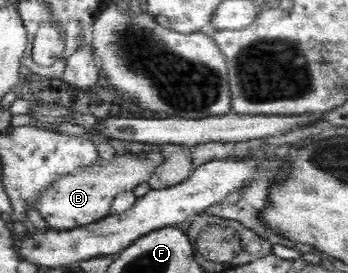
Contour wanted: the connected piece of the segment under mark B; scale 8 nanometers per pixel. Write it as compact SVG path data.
M163 150L147 152L145 156L137 156L133 152L131 156L117 156L111 160L99 158L97 162L90 163L89 167L78 168L69 175L54 180L41 195L35 204L37 210L51 226L52 230L69 230L91 225L110 215L111 200L123 192L133 190L137 184L145 184L147 178L153 176L157 166L164 161Z

